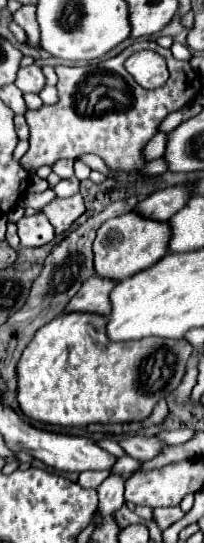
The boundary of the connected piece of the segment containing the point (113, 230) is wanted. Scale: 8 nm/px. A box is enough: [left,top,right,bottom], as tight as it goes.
[94,212,170,280]

